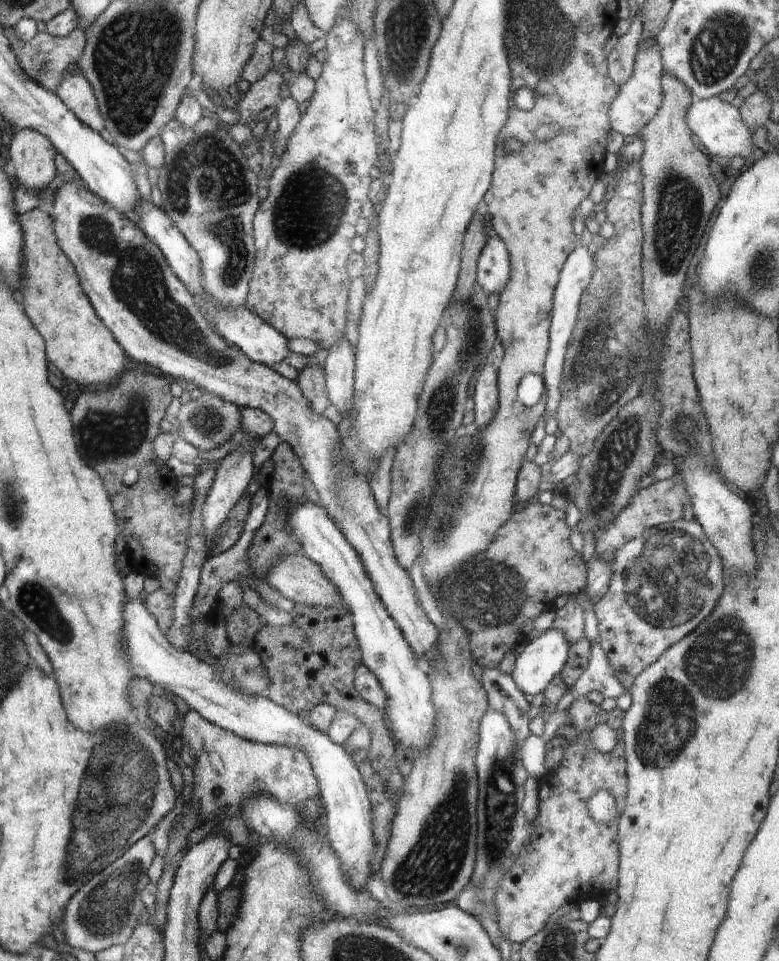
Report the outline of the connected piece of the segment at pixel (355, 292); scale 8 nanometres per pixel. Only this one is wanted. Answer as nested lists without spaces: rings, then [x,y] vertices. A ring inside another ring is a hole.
[[[362,277],[351,279],[348,298],[347,298],[347,322],[345,336],[352,346],[352,352],[356,352],[356,346],[359,338],[359,324],[362,318],[363,302],[366,292],[365,284]]]

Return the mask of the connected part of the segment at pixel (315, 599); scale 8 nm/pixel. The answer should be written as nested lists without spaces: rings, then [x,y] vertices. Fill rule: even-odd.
[[[302,552],[284,554],[268,572],[268,584],[284,598],[306,606],[339,606],[344,604],[332,583],[318,564],[310,562]]]

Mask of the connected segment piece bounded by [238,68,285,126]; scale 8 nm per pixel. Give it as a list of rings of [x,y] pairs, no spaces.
[[[276,68],[253,82],[244,98],[238,102],[239,124],[253,125],[266,107],[277,106],[285,97],[285,81]]]

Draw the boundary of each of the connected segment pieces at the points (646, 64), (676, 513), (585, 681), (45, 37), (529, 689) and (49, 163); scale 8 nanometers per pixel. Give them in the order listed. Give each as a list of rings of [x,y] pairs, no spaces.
[[[654,38],[654,42],[641,40],[634,62],[632,76],[619,87],[618,94],[607,112],[607,118],[610,119],[610,129],[622,134],[627,139],[639,136],[641,130],[654,118],[660,104],[662,104],[660,78],[662,78],[665,70],[663,69],[660,46],[658,46],[656,38]]]
[[[675,473],[672,478],[663,481],[654,481],[648,487],[639,489],[630,504],[602,530],[594,532],[595,556],[604,560],[604,562],[612,562],[616,556],[616,552],[631,540],[640,537],[650,528],[657,527],[666,522],[676,522],[677,520],[694,521],[695,514],[690,502],[690,496],[686,492],[686,486],[682,482],[682,476]]]
[[[590,642],[590,660],[585,671],[576,680],[574,686],[569,688],[570,694],[574,698],[586,696],[590,692],[600,692],[602,696],[609,696],[616,700],[623,693],[629,691],[624,688],[618,680],[618,672],[612,670],[609,662],[605,658],[605,652],[602,650],[599,642]]]
[[[4,26],[5,36],[9,38],[10,45],[16,53],[18,64],[26,72],[30,80],[36,84],[42,85],[42,88],[55,93],[56,88],[60,87],[61,81],[66,77],[68,66],[81,60],[80,57],[85,52],[85,31],[83,29],[74,29],[68,36],[61,38],[52,36],[50,33],[36,33],[30,42],[22,42],[14,28]]]
[[[550,629],[544,631],[544,634],[540,634],[534,640],[528,639],[525,641],[523,651],[521,654],[518,654],[515,668],[511,673],[518,690],[523,692],[523,694],[532,696],[543,693],[552,678],[564,668],[568,652],[570,652],[570,645],[568,640],[566,640],[566,636],[560,630]]]
[[[20,129],[9,141],[10,166],[18,184],[40,192],[57,181],[57,150],[49,137],[36,130]]]

